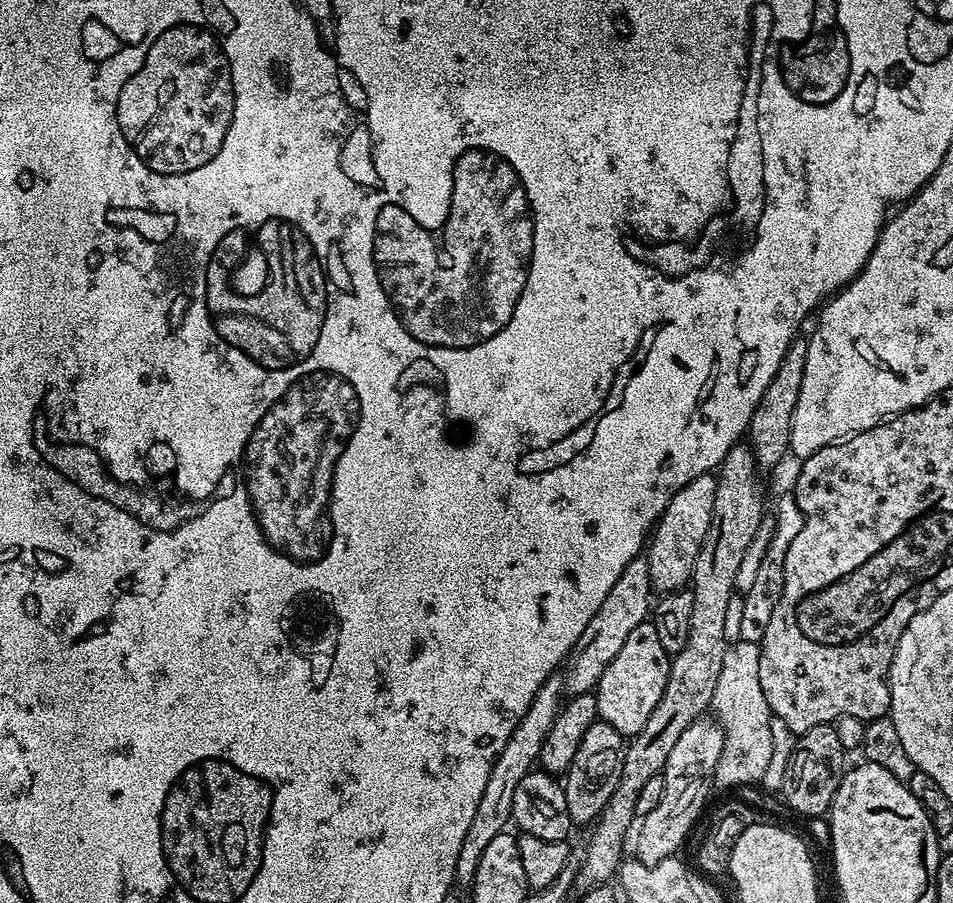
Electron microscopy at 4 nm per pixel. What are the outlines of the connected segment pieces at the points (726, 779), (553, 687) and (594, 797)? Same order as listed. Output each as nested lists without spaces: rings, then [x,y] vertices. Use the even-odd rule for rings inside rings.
[[[733,639],[722,658],[722,674],[718,674],[718,682],[714,690],[711,711],[724,730],[722,758],[718,758],[715,783],[729,790],[742,787],[743,784],[760,784],[766,774],[766,766],[770,766],[770,756],[774,754],[774,738],[772,737],[772,721],[774,719],[770,706],[766,702],[766,694],[762,694],[762,682],[758,682],[758,658],[760,645]]]
[[[554,674],[542,682],[538,694],[534,694],[534,702],[530,702],[530,710],[522,714],[522,722],[514,726],[514,734],[502,746],[502,754],[494,762],[490,770],[490,778],[486,778],[486,790],[482,790],[482,799],[478,802],[478,810],[474,810],[474,818],[470,822],[470,830],[466,830],[466,838],[462,838],[462,850],[458,850],[456,863],[457,885],[471,885],[474,870],[478,870],[478,861],[486,846],[499,834],[509,827],[514,806],[514,790],[518,790],[518,782],[539,761],[542,742],[546,734],[550,734],[550,726],[554,726],[554,718],[560,713],[562,697],[565,695],[563,675]]]
[[[599,718],[592,723],[590,730],[586,730],[586,734],[582,734],[582,746],[578,746],[574,762],[570,762],[568,771],[562,776],[566,810],[570,810],[573,825],[591,825],[602,815],[606,802],[610,802],[610,794],[614,794],[618,786],[625,747],[625,737],[620,736],[614,726]]]

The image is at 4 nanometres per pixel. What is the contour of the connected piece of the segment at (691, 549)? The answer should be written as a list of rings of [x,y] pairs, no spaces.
[[[709,474],[699,476],[682,490],[678,490],[670,498],[666,510],[660,515],[659,520],[654,525],[654,531],[646,544],[646,559],[650,566],[650,582],[657,593],[681,591],[691,581],[694,562],[698,562],[698,550],[702,550],[702,542],[706,538],[706,530],[710,530],[710,518],[714,518],[714,494],[716,493],[716,476]]]

